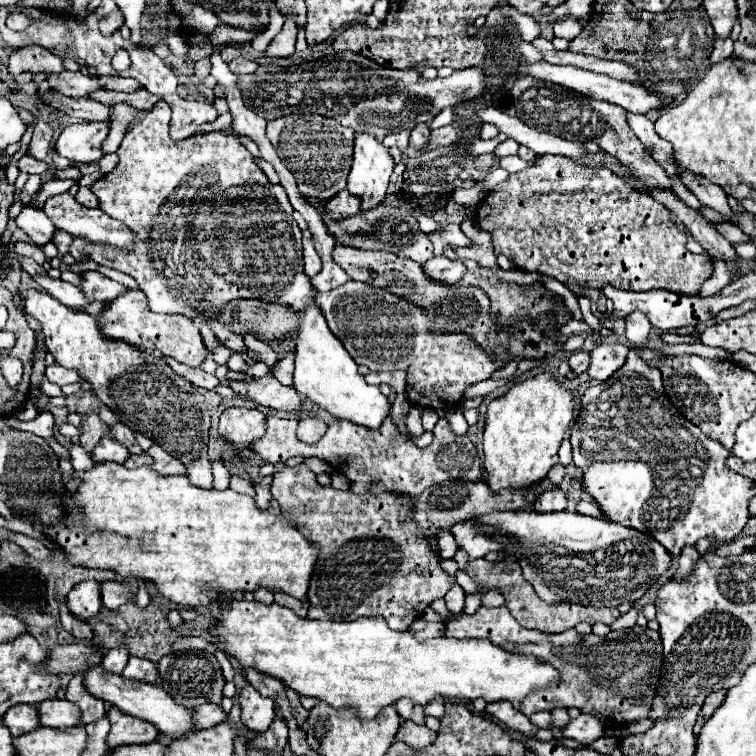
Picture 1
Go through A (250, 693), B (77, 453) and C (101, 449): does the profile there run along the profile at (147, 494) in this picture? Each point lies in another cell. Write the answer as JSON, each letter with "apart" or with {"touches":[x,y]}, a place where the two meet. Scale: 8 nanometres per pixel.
{"A":"apart","B":{"touches":[88,469]},"C":{"touches":[110,461]}}

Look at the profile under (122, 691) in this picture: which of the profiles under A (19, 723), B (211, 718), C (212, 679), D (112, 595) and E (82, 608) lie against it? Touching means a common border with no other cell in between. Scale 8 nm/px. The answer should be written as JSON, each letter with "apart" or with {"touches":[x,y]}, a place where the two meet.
{"A":"apart","B":{"touches":[194,720]},"C":{"touches":[173,697]},"D":"apart","E":"apart"}

